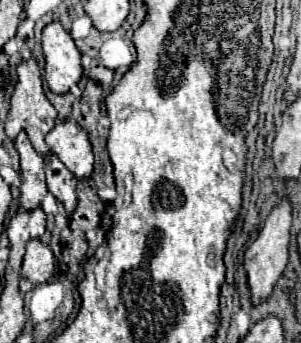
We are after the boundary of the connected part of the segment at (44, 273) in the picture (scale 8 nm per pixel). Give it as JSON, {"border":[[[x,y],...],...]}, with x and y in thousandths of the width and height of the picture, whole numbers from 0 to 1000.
{"border":[[[100,700],[86,717],[86,746],[66,793],[66,851],[86,857],[126,828],[159,822],[179,805],[186,752],[166,717],[140,711],[133,700]]]}

